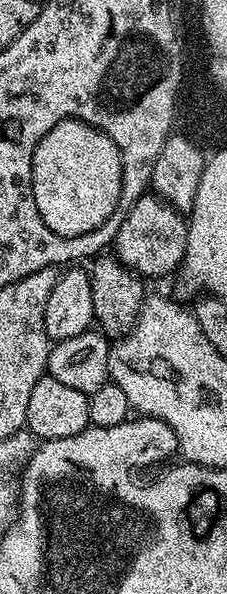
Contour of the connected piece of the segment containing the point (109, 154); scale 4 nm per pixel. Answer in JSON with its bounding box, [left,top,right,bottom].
[32,118,123,238]

